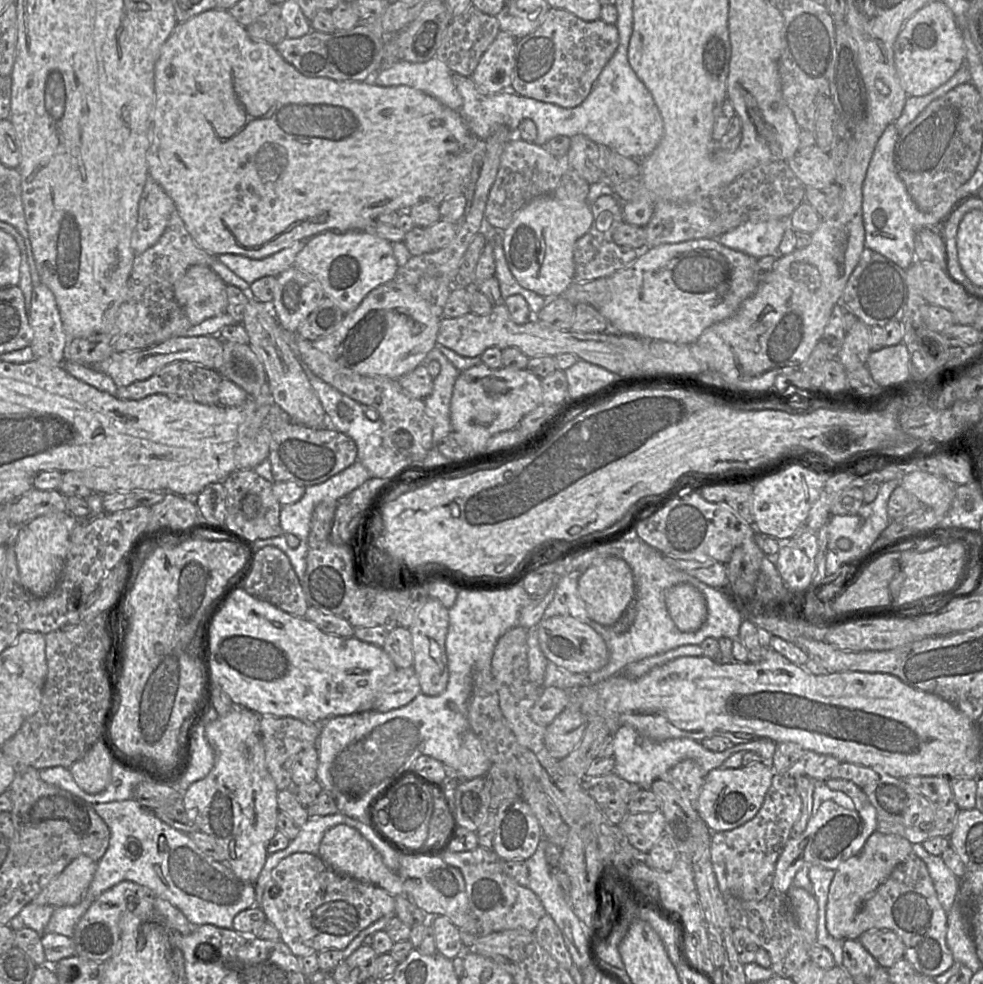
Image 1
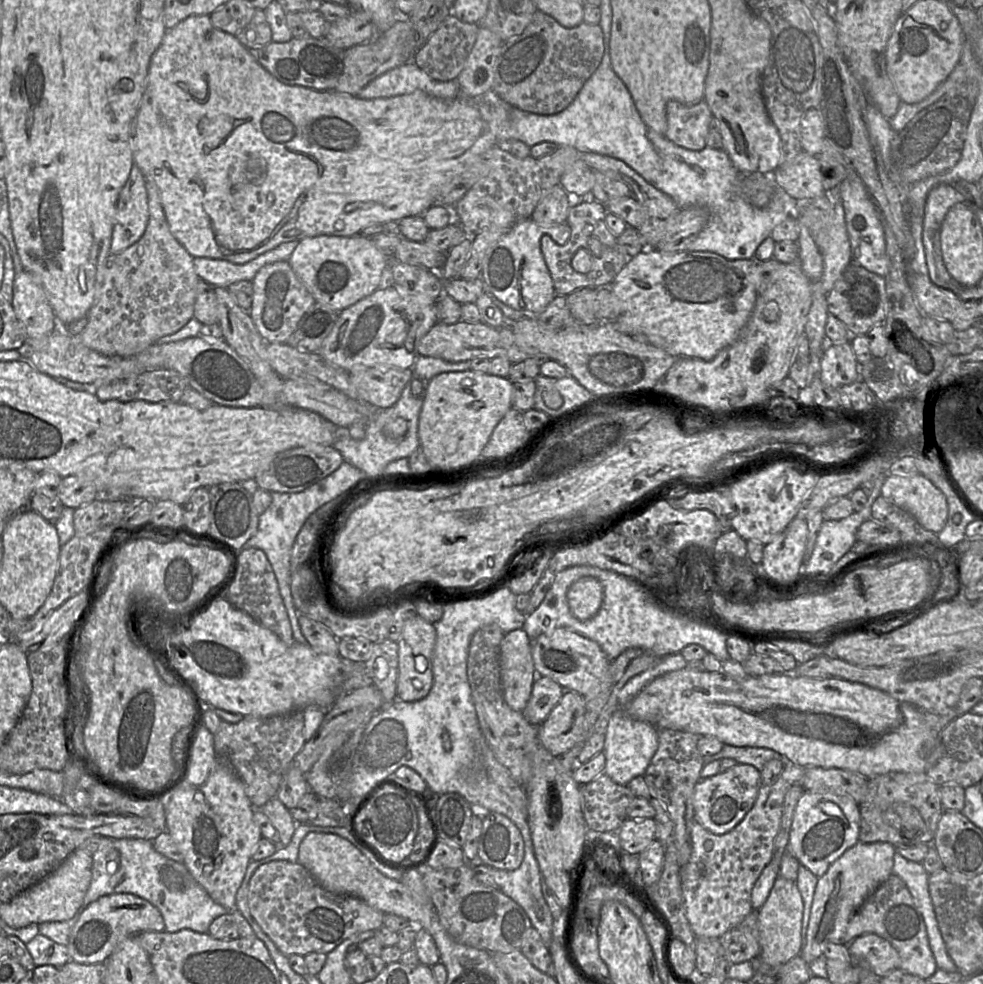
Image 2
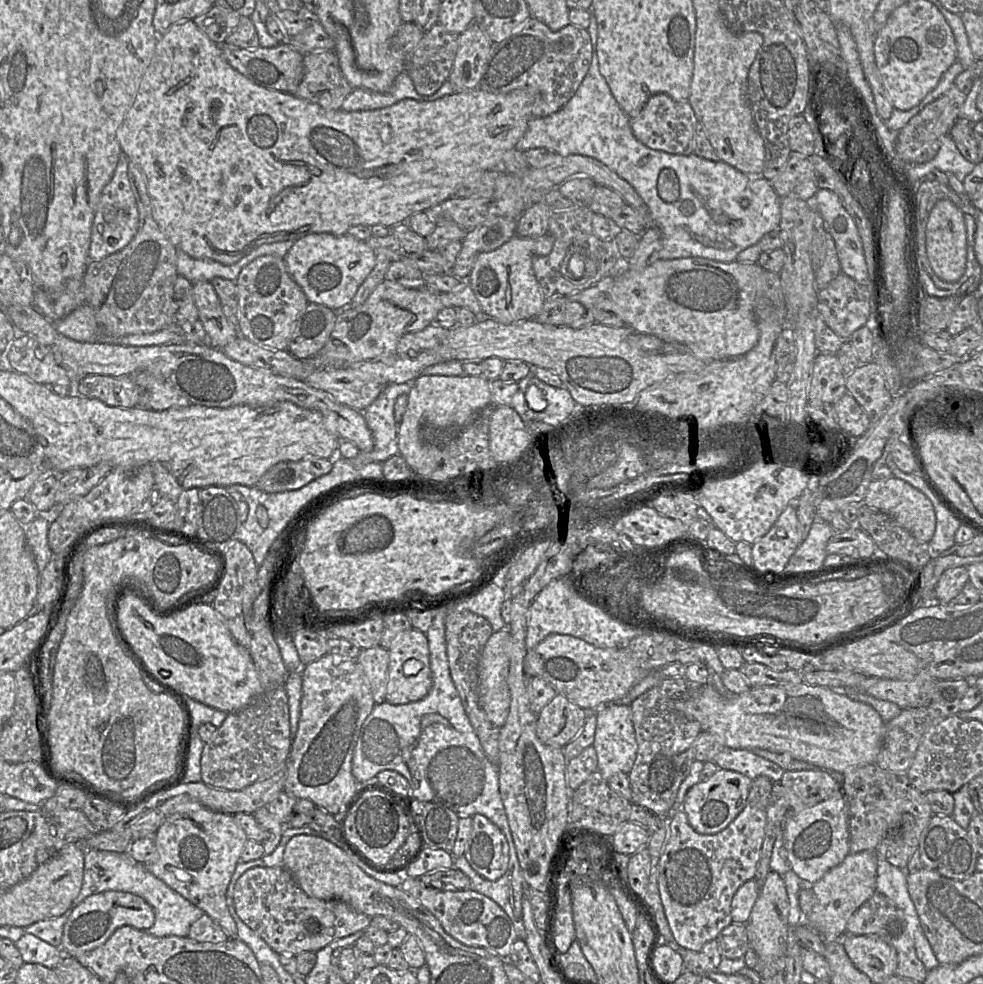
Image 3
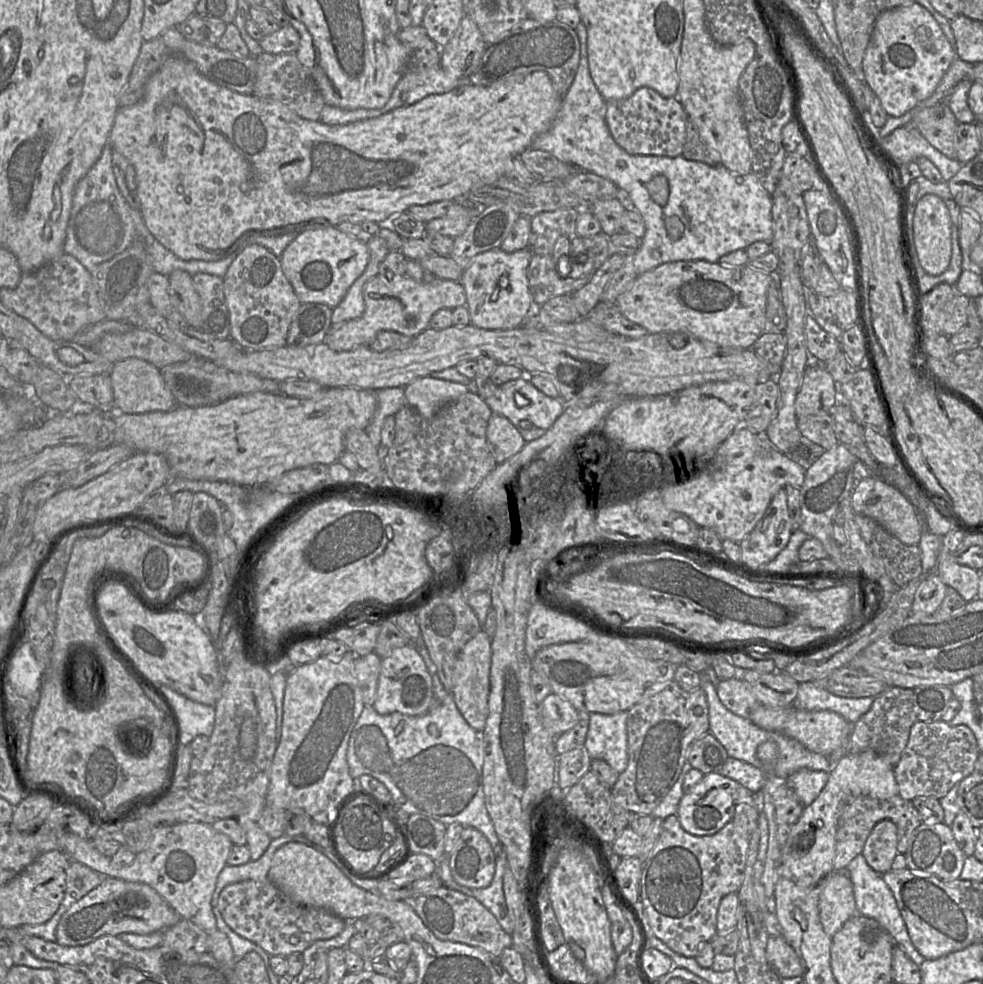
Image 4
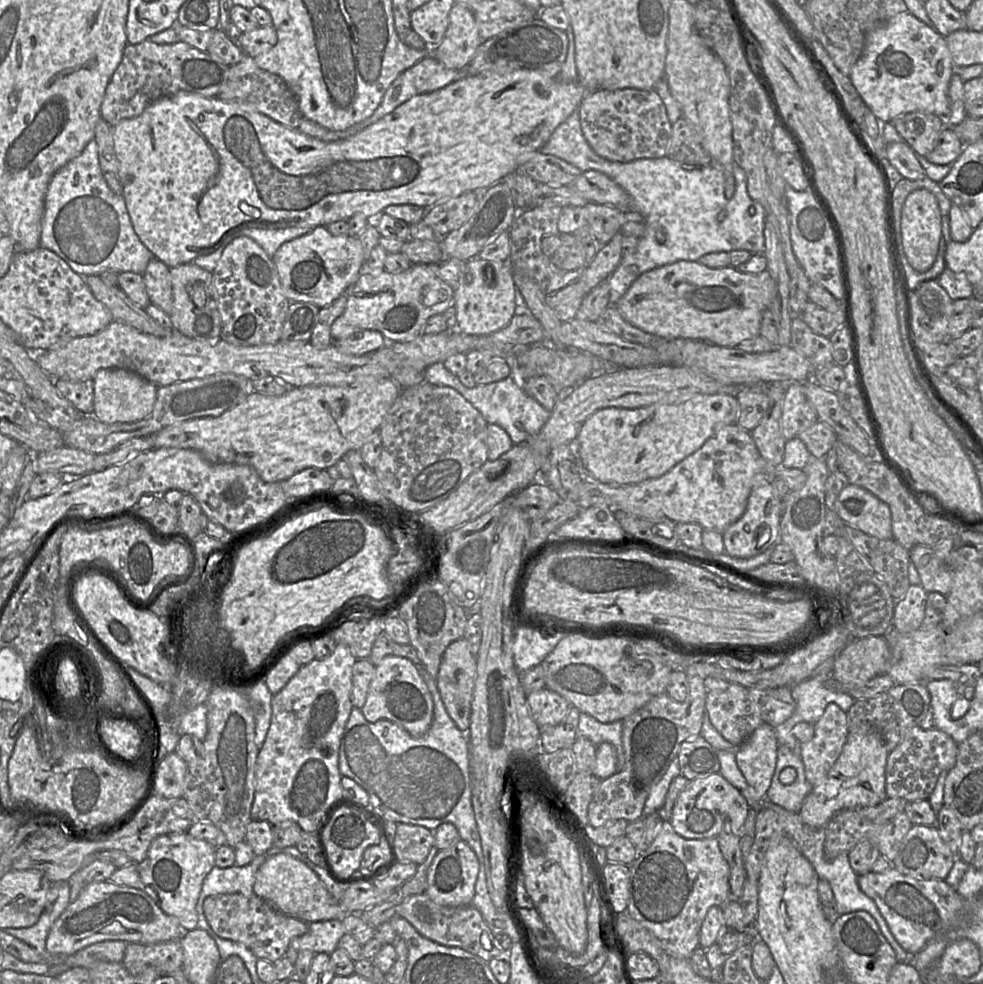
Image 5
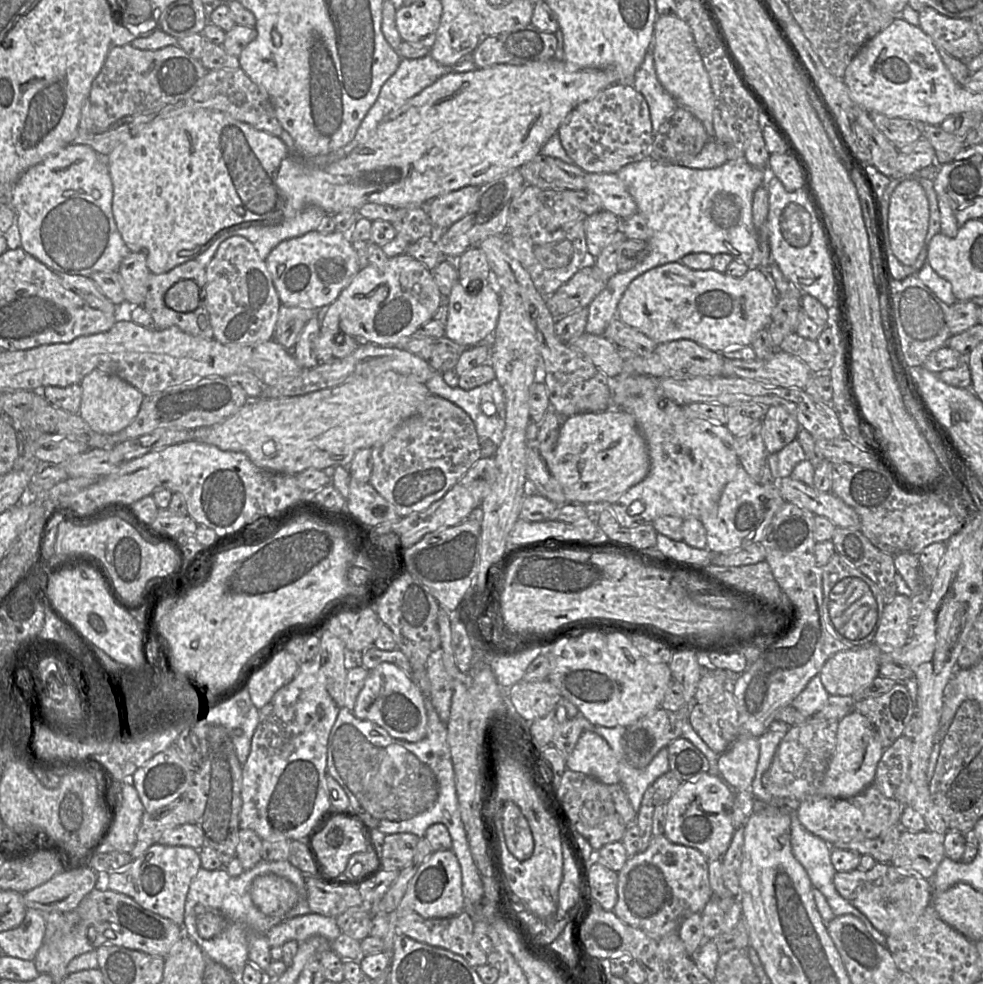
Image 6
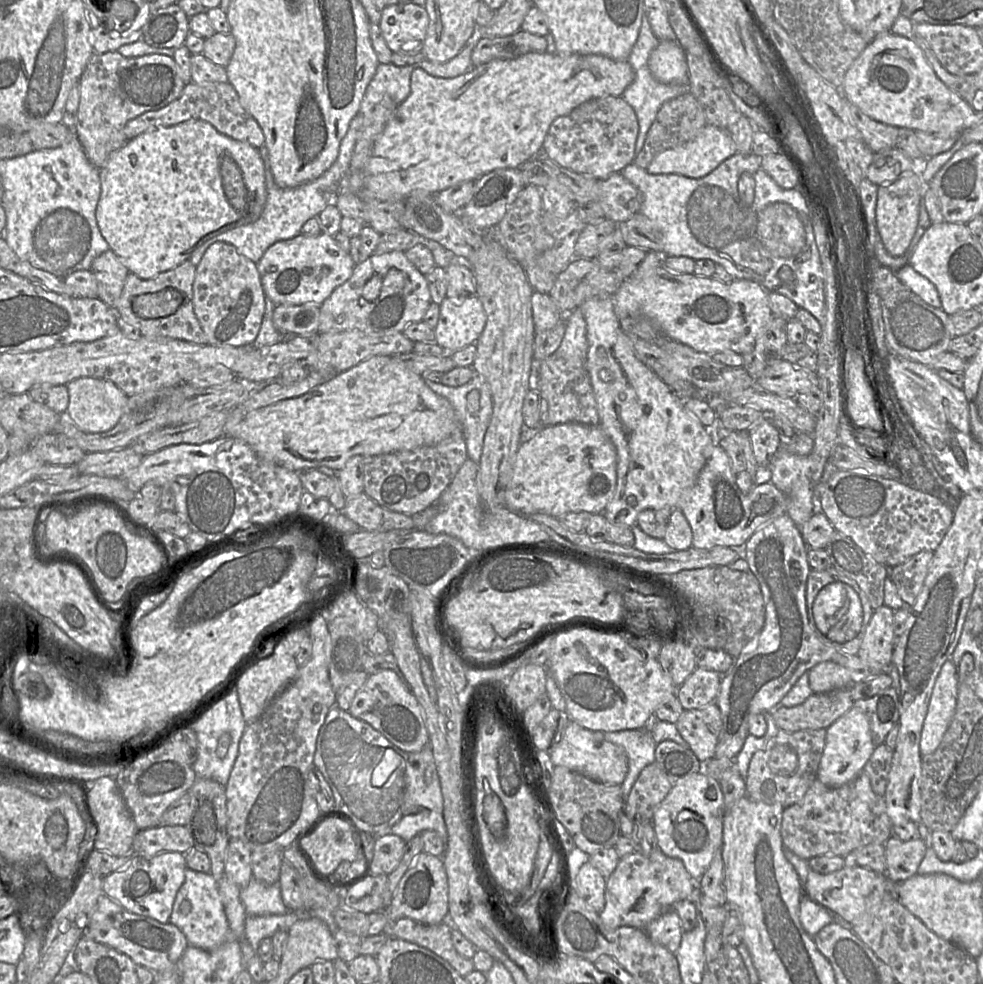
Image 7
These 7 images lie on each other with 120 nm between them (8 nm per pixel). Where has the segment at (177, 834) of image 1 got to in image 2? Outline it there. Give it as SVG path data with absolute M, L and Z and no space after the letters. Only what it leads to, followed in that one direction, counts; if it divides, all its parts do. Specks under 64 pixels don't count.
M101 837L101 846L92 854L92 859L92 880L81 909L71 919L39 924L39 934L58 944L67 945L81 912L98 898L115 893L131 893L149 901L161 912L165 922L164 931L169 933L180 930L208 933L211 923L228 913L225 907L209 896L182 861L158 853L151 840Z

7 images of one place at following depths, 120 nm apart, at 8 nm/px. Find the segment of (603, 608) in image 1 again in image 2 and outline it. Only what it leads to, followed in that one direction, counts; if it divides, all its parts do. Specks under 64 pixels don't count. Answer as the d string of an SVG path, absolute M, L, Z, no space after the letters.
M593 577L577 580L567 592L570 611L579 620L592 618L599 611L603 598L603 586Z

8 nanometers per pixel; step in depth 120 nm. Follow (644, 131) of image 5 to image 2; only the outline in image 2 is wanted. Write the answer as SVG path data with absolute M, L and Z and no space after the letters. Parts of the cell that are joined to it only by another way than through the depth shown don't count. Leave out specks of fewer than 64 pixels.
M669 101L666 105L666 119L667 130L664 136L668 140L692 151L706 148L713 117L704 101L693 105Z

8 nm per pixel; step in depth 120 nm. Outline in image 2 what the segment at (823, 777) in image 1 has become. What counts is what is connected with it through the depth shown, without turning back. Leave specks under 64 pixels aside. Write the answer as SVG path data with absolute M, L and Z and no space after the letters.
M786 762L784 770L773 784L760 786L753 807L743 820L723 835L710 833L697 822L691 824L689 835L692 854L688 863L680 868L680 882L686 917L696 939L721 938L752 912L751 891L773 857L774 841L781 827L785 795L792 785L800 783L804 772L805 768Z

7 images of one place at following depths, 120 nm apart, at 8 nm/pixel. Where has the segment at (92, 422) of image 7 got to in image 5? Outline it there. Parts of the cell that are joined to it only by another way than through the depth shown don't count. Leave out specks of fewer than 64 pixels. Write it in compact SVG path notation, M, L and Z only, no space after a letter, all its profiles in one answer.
M123 368L99 370L93 377L94 408L92 415L106 424L133 423L149 416L158 387L135 372Z

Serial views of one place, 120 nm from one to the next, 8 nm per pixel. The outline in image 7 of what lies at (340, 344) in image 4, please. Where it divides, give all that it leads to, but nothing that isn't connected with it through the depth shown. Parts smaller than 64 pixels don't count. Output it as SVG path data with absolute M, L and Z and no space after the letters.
M404 251L375 253L355 265L351 277L319 305L318 333L360 331L372 336L402 333L408 324L422 321L431 302L425 275L407 259Z

